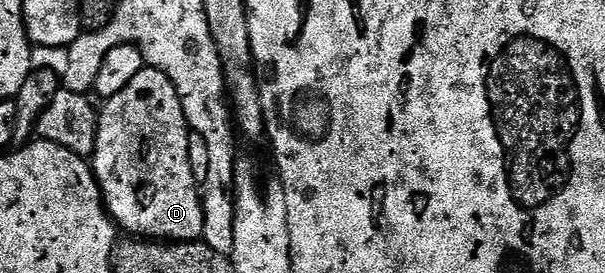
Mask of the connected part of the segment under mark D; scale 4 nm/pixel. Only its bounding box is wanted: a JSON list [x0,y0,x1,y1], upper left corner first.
[93,67,205,243]

